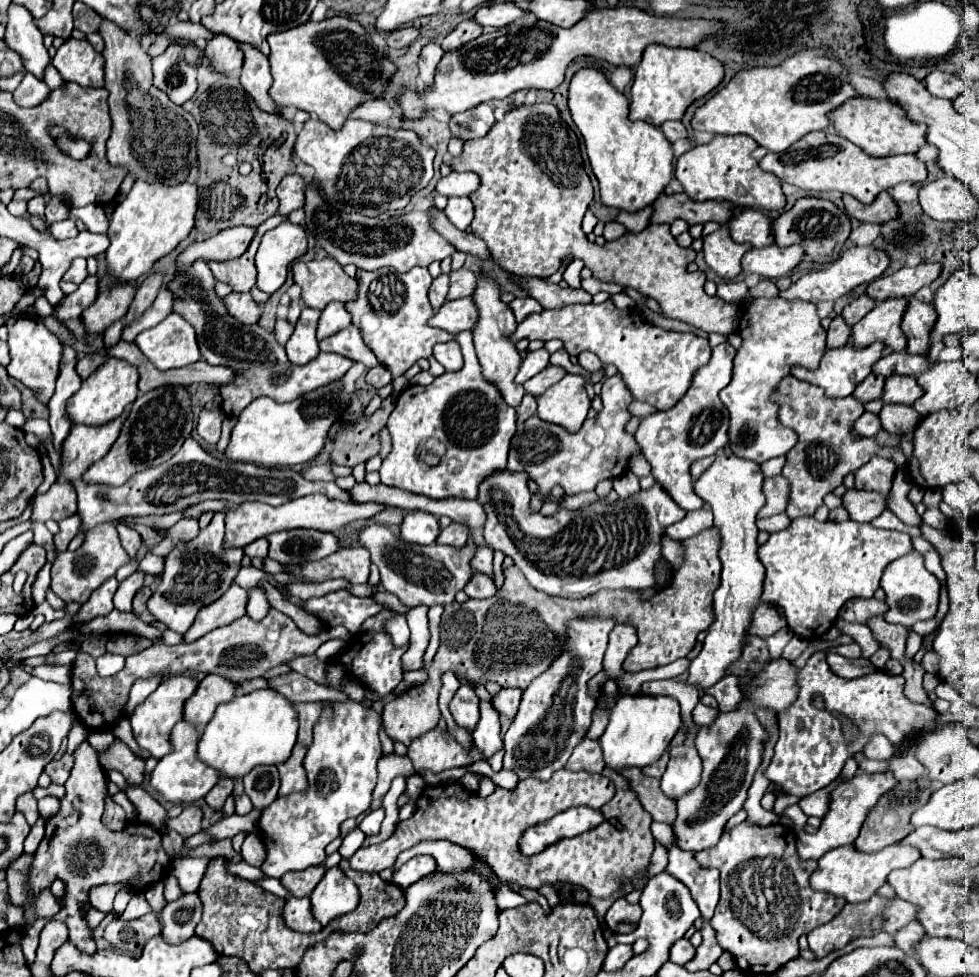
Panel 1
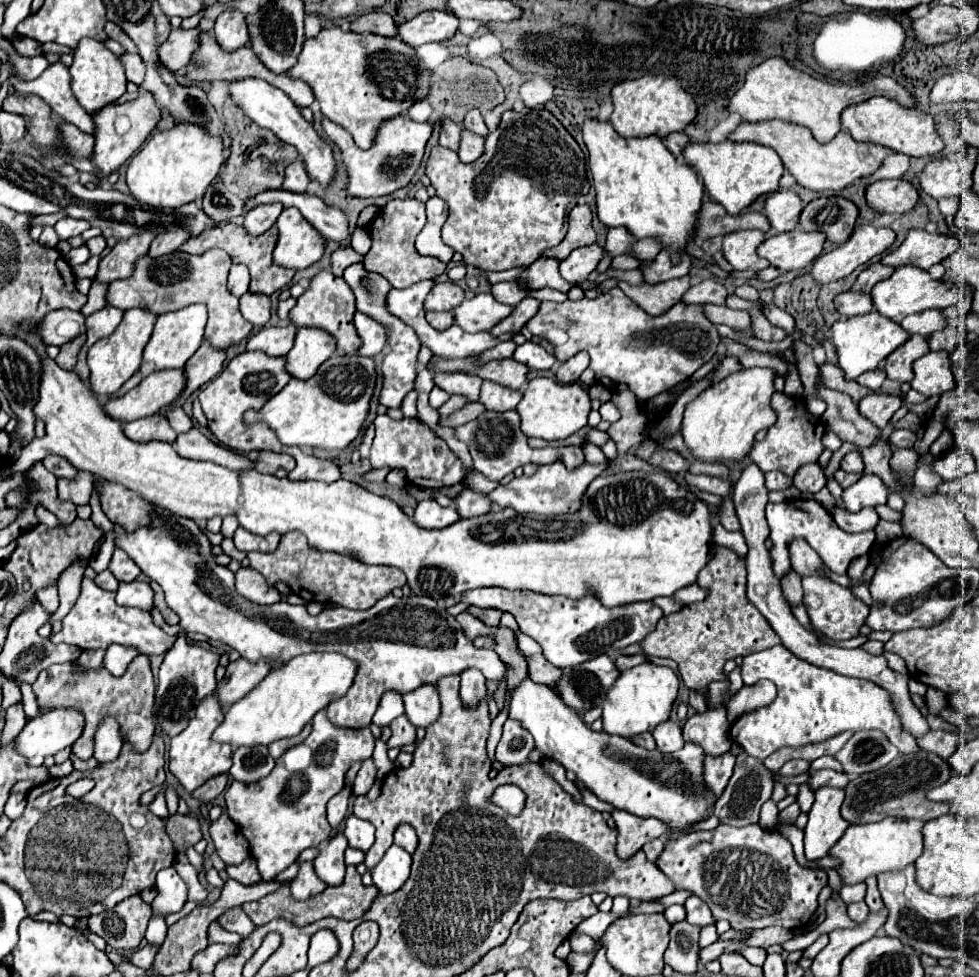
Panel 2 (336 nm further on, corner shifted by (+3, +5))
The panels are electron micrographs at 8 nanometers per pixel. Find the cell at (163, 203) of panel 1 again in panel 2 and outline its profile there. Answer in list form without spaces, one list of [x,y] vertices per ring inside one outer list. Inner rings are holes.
[[[181,123],[167,131],[157,131],[131,157],[127,165],[127,185],[131,195],[155,209],[177,209],[203,197],[209,183],[217,177],[223,163],[223,143],[211,137],[203,127]]]

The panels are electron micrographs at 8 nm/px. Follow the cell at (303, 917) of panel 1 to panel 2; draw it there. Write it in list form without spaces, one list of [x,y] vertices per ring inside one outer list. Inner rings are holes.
[[[301,863],[301,869],[297,877],[291,881],[291,895],[297,901],[305,901],[309,897],[315,897],[317,893],[325,891],[325,883],[319,881],[319,877],[313,871],[311,863]]]

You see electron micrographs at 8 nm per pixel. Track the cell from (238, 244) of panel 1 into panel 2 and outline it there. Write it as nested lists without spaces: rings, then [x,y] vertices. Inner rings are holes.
[[[257,205],[257,209],[251,209],[243,215],[241,225],[249,235],[261,235],[275,225],[281,211],[283,211],[281,205]]]

